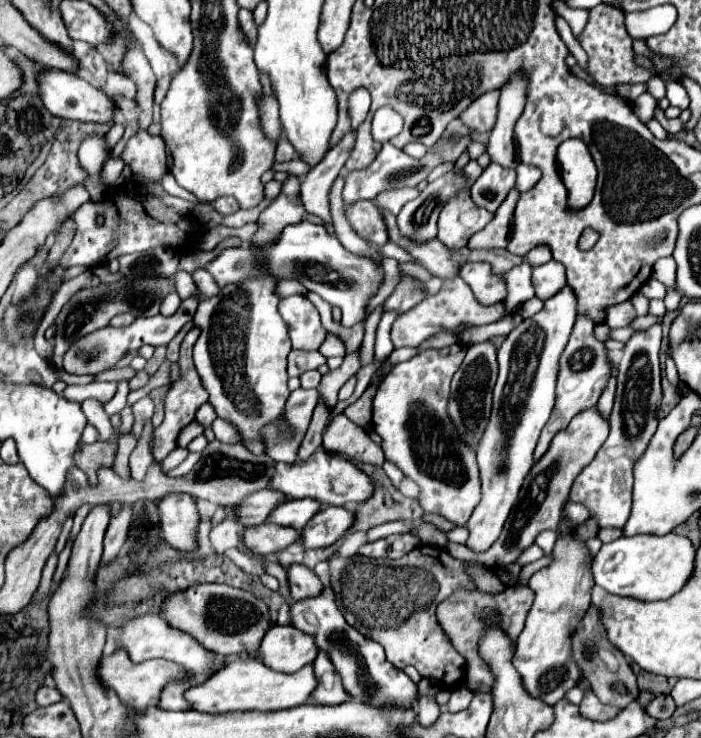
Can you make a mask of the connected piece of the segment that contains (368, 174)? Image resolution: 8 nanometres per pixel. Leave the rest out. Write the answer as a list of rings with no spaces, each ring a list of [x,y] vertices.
[[[461,139],[457,143],[441,143],[441,155],[431,155],[427,153],[423,159],[413,159],[407,153],[403,153],[401,149],[395,149],[391,143],[385,143],[383,149],[379,151],[377,159],[361,171],[349,171],[345,175],[345,189],[343,189],[343,201],[345,205],[349,205],[351,201],[359,201],[359,199],[375,199],[379,191],[385,189],[395,189],[395,187],[415,187],[419,181],[423,181],[427,177],[427,173],[439,165],[441,161],[457,161],[457,157],[465,151],[465,147],[469,145],[469,139]]]

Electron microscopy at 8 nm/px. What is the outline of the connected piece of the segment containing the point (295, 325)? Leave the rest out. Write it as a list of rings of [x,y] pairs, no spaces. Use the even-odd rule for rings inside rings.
[[[291,295],[281,299],[279,313],[289,329],[293,349],[315,351],[325,341],[325,327],[321,325],[319,311],[305,295]]]

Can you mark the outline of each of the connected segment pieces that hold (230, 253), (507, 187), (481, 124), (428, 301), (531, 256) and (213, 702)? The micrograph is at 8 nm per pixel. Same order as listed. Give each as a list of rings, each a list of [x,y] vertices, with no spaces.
[[[305,219],[295,225],[287,225],[273,245],[225,247],[211,263],[207,263],[205,269],[211,273],[219,287],[241,283],[251,275],[257,277],[261,273],[275,277],[275,281],[295,279],[309,291],[319,293],[333,307],[339,307],[343,311],[341,325],[345,327],[353,327],[355,323],[365,319],[367,299],[377,293],[383,281],[383,273],[373,261],[347,253],[347,249],[343,249],[335,235],[329,235],[325,227],[313,225]]]
[[[491,163],[471,187],[471,199],[475,201],[475,205],[495,213],[495,209],[513,189],[513,183],[515,183],[515,169]]]
[[[499,91],[485,93],[477,97],[461,115],[459,119],[477,133],[489,133],[495,125],[495,115],[497,115],[497,101],[499,101]]]
[[[461,277],[445,279],[441,289],[435,295],[427,295],[421,303],[417,303],[413,309],[403,313],[391,327],[391,341],[395,347],[417,347],[421,341],[431,337],[433,333],[439,331],[451,331],[455,333],[459,323],[469,321],[469,325],[487,325],[493,321],[503,319],[503,307],[501,303],[495,305],[481,305],[475,297],[473,291],[467,287],[467,283]]]
[[[537,245],[537,247],[533,247],[527,255],[523,255],[523,261],[529,263],[531,267],[543,265],[543,263],[547,263],[547,261],[551,261],[551,259],[553,259],[553,257],[551,257],[549,245]]]
[[[239,655],[231,659],[225,669],[209,677],[203,685],[187,689],[187,701],[191,701],[195,711],[203,713],[225,713],[225,711],[275,711],[289,709],[309,701],[317,687],[317,677],[313,663],[305,665],[297,673],[279,673],[267,667],[259,657]]]

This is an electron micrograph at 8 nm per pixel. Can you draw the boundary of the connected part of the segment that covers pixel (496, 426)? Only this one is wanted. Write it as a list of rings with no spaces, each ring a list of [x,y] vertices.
[[[565,285],[557,295],[549,297],[545,301],[543,309],[537,315],[525,319],[519,327],[515,327],[507,335],[505,343],[499,347],[499,377],[497,377],[495,389],[493,389],[493,409],[491,409],[491,417],[485,427],[485,433],[477,447],[477,463],[479,463],[479,471],[481,471],[483,497],[467,523],[467,527],[471,531],[471,535],[467,539],[467,547],[473,551],[489,549],[495,543],[495,539],[501,535],[501,529],[511,513],[511,507],[517,501],[523,479],[529,473],[531,465],[535,463],[533,451],[535,451],[539,433],[545,427],[545,423],[549,421],[551,409],[555,405],[555,381],[557,381],[559,353],[563,353],[563,349],[569,341],[575,317],[577,317],[577,295],[569,285]]]

